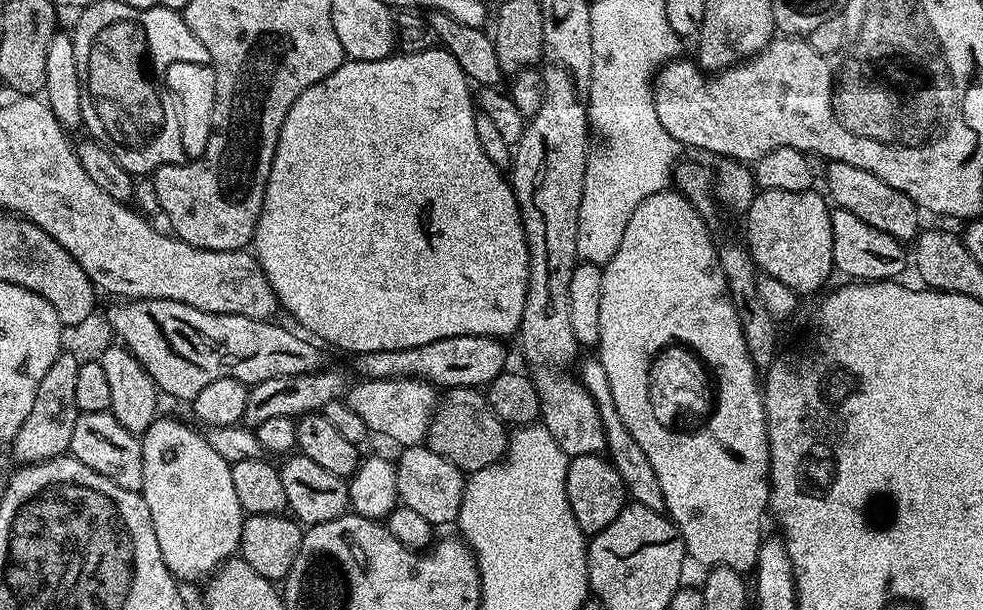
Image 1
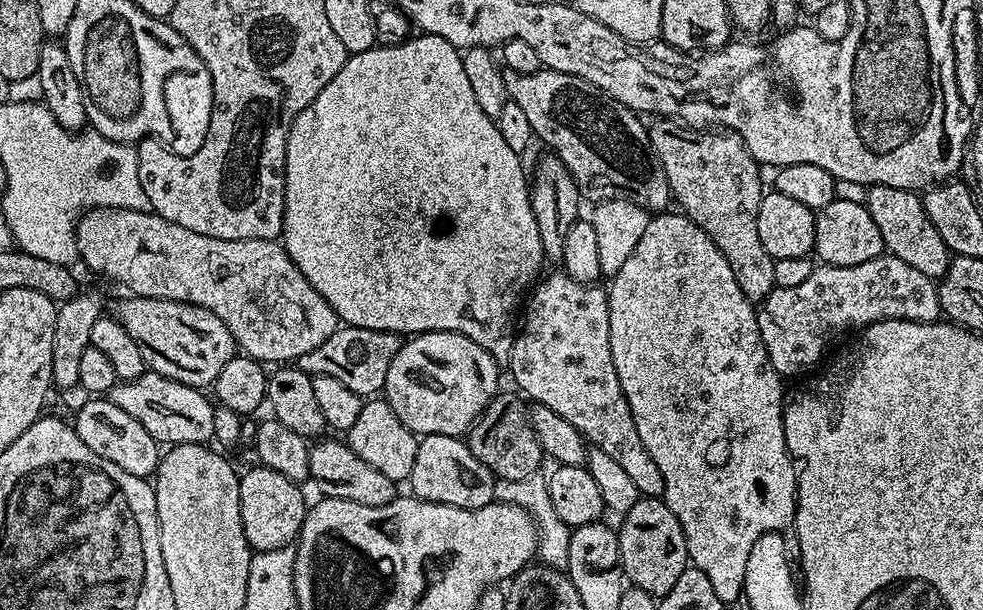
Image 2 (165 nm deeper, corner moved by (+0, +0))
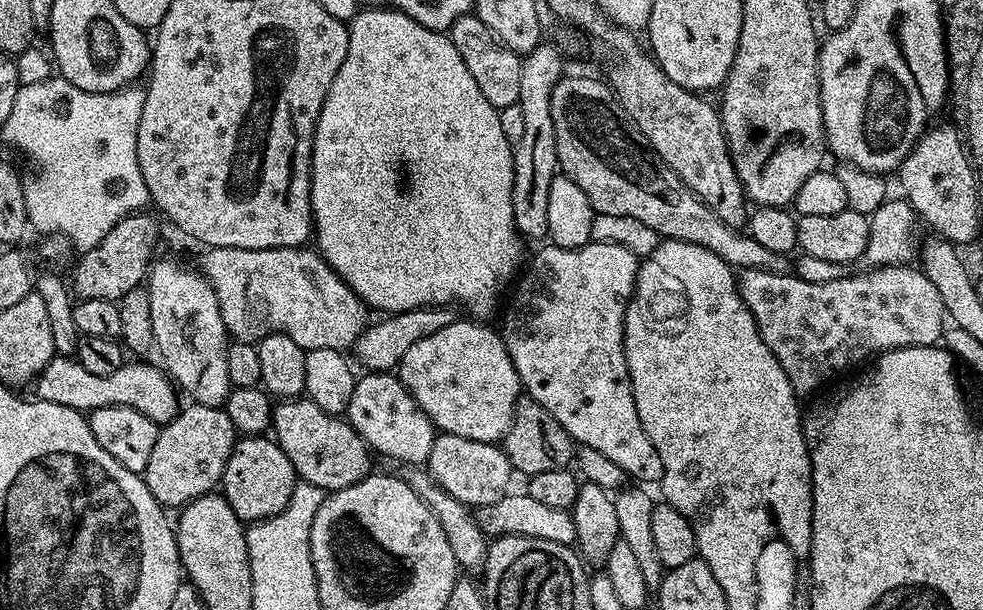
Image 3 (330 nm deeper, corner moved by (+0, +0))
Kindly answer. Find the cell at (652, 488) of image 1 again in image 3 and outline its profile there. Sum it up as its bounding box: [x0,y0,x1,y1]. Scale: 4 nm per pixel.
[502,242,664,484]

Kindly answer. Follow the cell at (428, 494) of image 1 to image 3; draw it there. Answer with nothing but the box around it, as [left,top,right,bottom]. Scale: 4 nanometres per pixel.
[426,434,514,509]

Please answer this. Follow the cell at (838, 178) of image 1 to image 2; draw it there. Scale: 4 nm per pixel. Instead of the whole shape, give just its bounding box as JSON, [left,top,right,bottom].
[863,184,950,281]

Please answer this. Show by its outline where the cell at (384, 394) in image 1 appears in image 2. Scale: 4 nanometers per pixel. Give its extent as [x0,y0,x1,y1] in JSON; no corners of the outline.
[382,332,501,437]

